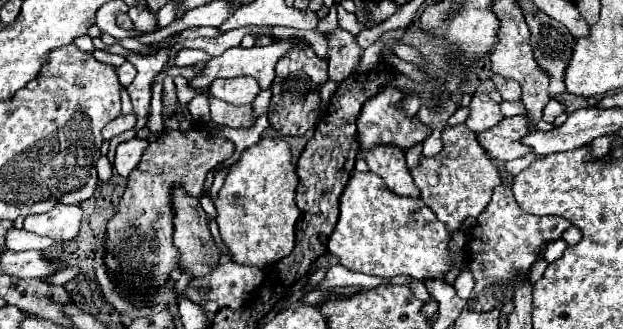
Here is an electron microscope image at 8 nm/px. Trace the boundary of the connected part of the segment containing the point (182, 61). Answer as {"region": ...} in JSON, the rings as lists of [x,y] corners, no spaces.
{"region":[[[182,48],[178,50],[178,56],[176,56],[176,66],[178,68],[186,68],[190,64],[196,64],[196,62],[202,62],[206,64],[212,56],[206,54],[204,50],[188,50],[188,48]]]}

